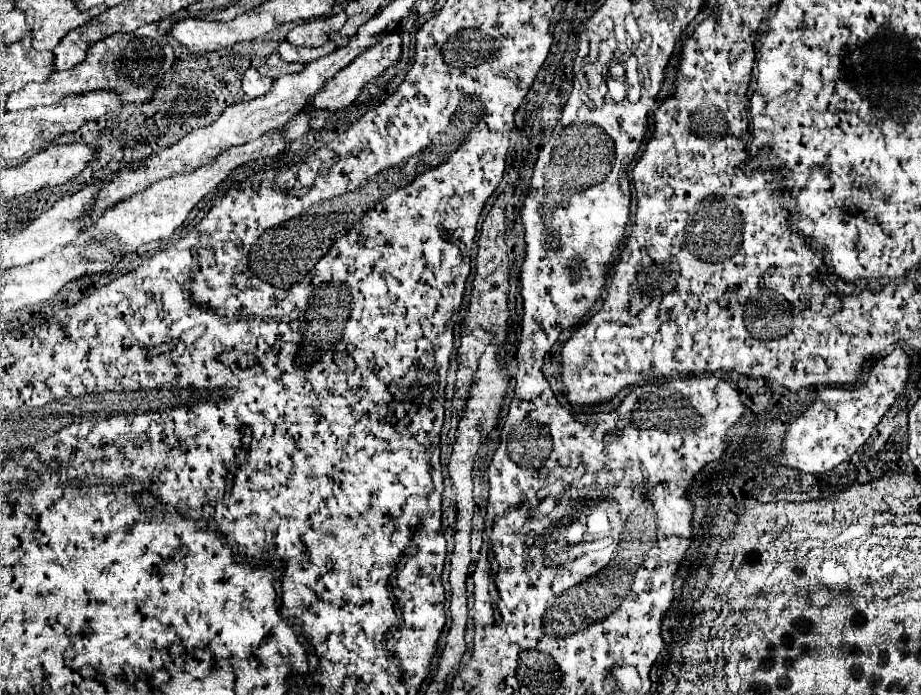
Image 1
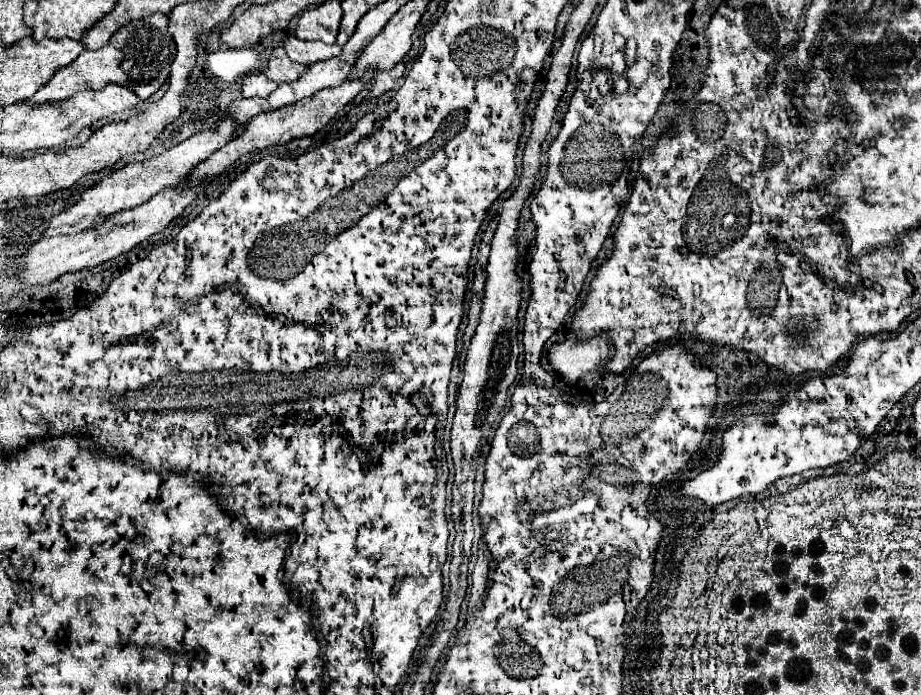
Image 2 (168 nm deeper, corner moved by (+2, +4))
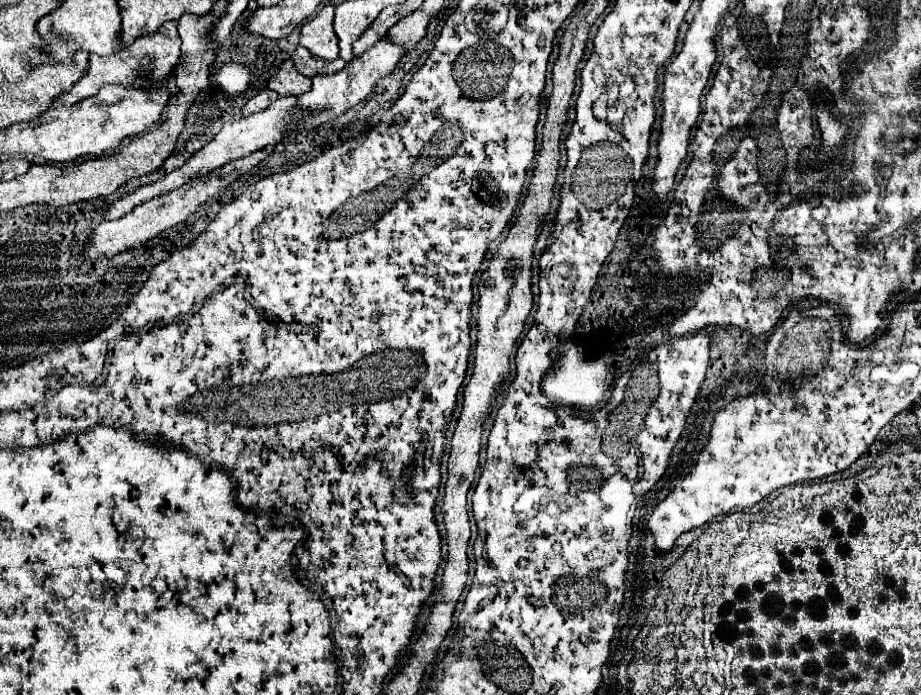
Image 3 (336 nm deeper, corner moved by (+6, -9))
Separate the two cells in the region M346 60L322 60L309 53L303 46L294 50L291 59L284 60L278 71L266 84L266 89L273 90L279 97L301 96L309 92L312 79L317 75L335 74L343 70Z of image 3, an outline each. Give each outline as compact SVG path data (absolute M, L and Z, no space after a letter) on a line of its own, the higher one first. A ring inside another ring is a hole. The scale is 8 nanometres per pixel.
M298 46L294 50L291 59L295 68L309 79L313 79L317 75L335 74L346 66L346 60L342 60L340 57L332 61L322 60L318 56L309 53L309 50L306 50L303 46Z
M292 59L284 60L278 71L266 84L266 89L273 90L279 97L301 96L309 92L312 87L312 79L303 76L294 66Z

